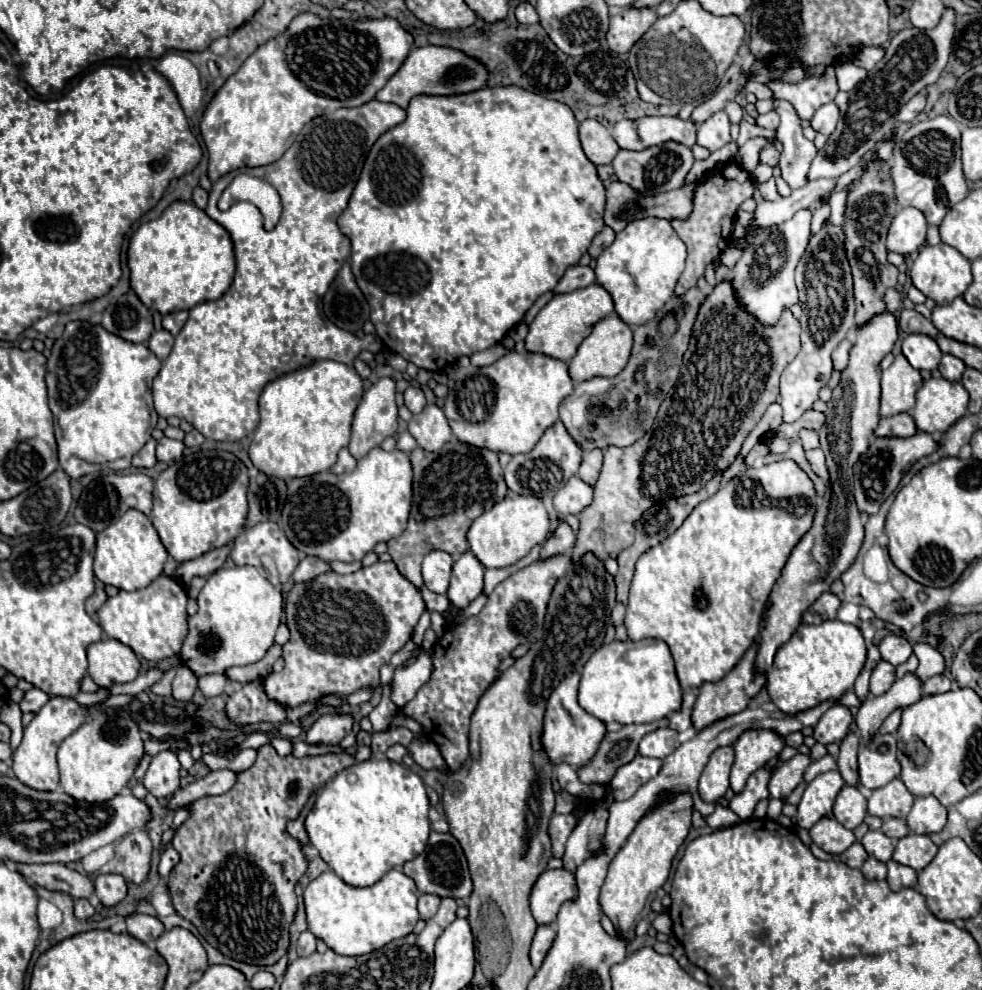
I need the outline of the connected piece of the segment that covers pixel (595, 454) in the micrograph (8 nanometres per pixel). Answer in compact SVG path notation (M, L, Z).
M601 450L585 452L577 476L579 476L583 482L587 482L589 486L593 486L593 484L597 482L599 472L601 472L601 464L603 464L603 452L601 452Z

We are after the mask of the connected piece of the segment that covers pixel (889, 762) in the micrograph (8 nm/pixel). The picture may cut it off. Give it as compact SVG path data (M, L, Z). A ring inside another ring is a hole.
M875 736L859 752L859 784L875 790L897 778L901 772L897 760L897 736Z

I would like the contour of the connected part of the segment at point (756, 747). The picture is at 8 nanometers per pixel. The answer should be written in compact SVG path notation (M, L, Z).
M749 730L735 742L735 764L731 768L731 790L739 794L747 778L763 768L771 758L783 750L783 738L773 730Z

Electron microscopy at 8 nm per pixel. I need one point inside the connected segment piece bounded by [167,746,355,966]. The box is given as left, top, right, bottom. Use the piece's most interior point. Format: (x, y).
(238, 867)

